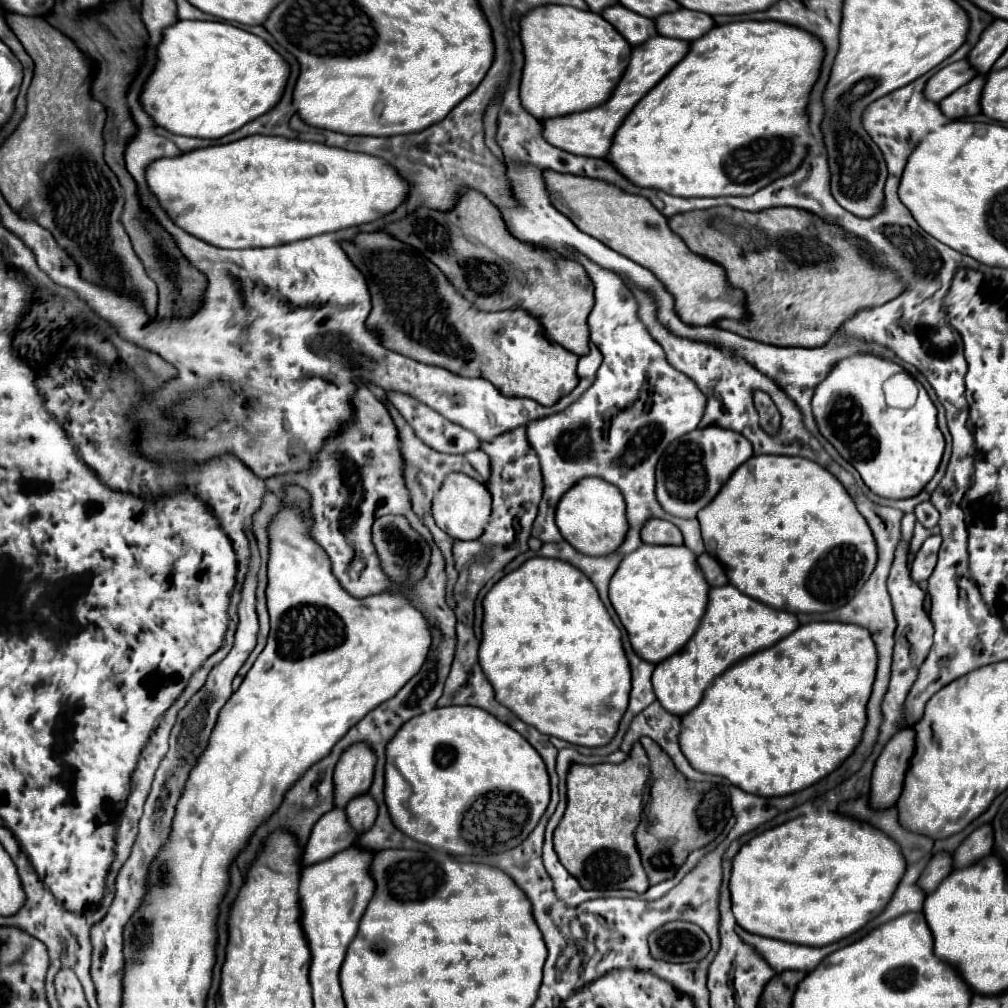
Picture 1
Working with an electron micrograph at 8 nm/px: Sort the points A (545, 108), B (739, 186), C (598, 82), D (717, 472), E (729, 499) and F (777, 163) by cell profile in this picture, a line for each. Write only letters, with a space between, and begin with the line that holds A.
A C
B F
D
E

